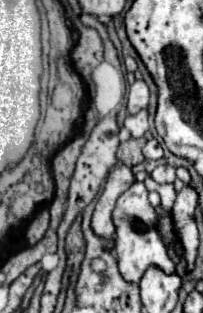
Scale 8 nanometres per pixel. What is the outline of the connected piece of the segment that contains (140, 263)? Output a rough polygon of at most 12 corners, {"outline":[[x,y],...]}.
{"outline":[[134,182],[114,210],[118,270],[174,272],[148,190]]}

